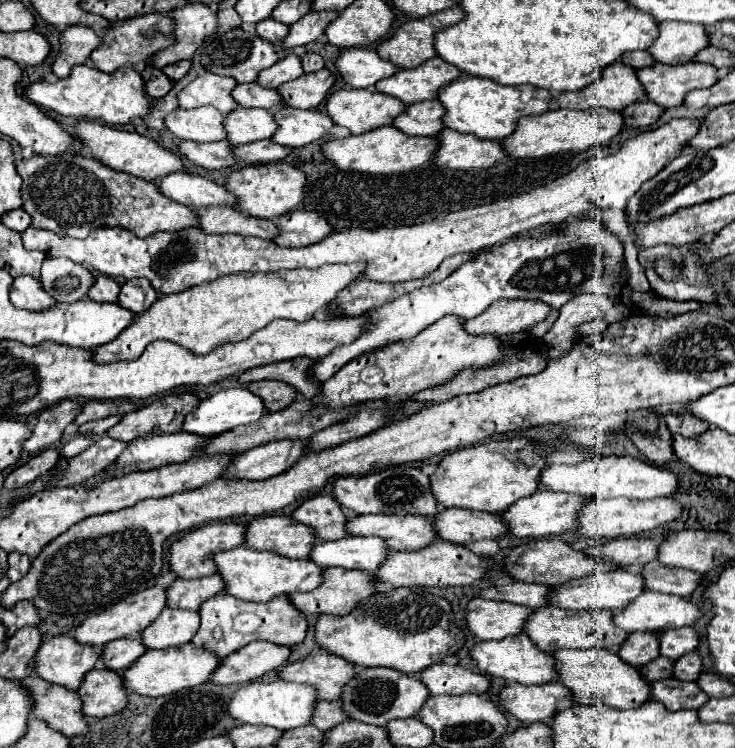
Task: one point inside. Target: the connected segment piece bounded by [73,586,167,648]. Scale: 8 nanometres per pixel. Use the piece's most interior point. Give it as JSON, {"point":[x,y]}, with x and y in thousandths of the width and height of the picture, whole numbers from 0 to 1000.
{"point":[178,824]}

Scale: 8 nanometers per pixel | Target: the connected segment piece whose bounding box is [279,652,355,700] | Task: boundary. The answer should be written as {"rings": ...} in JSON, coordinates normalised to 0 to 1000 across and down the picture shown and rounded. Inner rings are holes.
{"rings":[[[431,872],[401,888],[390,888],[380,904],[382,904],[382,909],[390,909],[390,912],[410,912],[410,914],[429,917],[437,936],[461,936],[467,917],[475,912],[475,906],[483,906],[483,888],[472,885],[469,880],[461,880],[456,874]]]}

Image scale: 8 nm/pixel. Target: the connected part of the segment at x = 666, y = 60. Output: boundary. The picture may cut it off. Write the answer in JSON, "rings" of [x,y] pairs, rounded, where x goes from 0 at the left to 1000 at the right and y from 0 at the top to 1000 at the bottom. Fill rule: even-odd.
{"rings":[[[899,29],[897,48],[883,64],[883,72],[902,86],[940,83],[948,67],[962,64],[959,35],[940,29]]]}

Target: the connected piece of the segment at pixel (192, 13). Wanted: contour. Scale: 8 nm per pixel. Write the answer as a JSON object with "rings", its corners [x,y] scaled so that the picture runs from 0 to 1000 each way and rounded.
{"rings":[[[260,3],[235,13],[233,24],[238,24],[241,56],[227,67],[214,70],[205,80],[205,88],[222,91],[244,80],[260,80],[263,70],[298,37],[295,8],[282,8],[273,3]]]}

